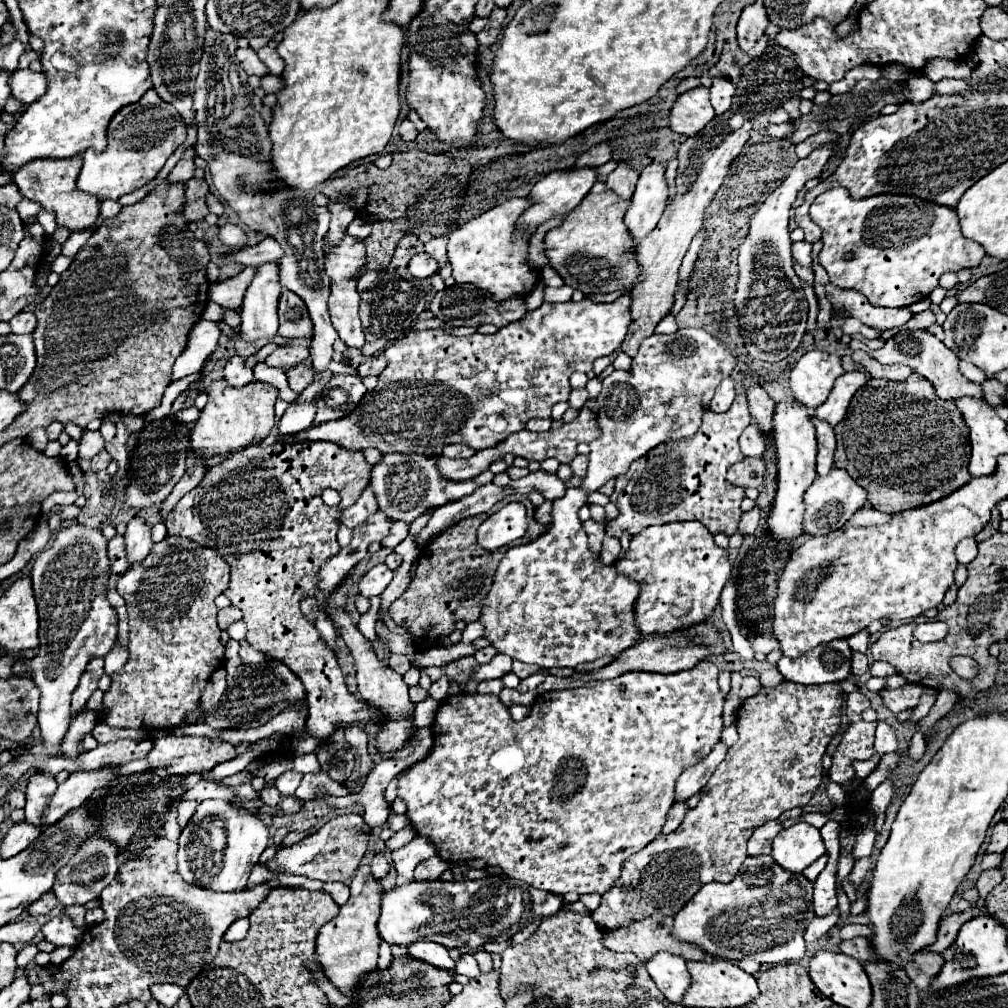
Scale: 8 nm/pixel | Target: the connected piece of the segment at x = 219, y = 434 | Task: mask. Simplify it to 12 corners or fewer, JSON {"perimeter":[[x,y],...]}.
{"perimeter":[[216,380],[190,432],[196,456],[226,458],[274,426],[276,388]]}

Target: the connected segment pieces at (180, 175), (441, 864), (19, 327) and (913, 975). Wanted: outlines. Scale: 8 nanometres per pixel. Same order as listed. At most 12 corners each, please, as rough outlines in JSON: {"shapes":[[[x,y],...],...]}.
{"shapes":[[[192,146],[180,158],[170,170],[168,182],[186,182],[194,172]],[[438,856],[416,866],[414,880],[438,880],[448,864]],[[22,310],[8,324],[12,334],[30,334],[36,316]],[[918,952],[906,964],[908,978],[924,992],[944,958]]]}

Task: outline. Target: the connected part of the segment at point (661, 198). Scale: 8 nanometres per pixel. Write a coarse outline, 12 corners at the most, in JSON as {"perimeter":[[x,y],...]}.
{"perimeter":[[664,166],[642,170],[624,222],[634,244],[666,208]]}

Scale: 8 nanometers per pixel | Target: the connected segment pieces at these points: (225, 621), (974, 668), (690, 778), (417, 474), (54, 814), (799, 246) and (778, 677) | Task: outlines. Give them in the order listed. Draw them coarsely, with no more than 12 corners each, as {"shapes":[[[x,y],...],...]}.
{"shapes":[[[234,606],[218,610],[218,626],[226,630],[242,612]],[[956,656],[950,666],[960,678],[976,678],[978,664],[970,656]],[[722,740],[676,782],[676,800],[688,800],[706,786],[726,756]],[[386,454],[372,468],[378,508],[412,522],[492,482],[444,480],[434,456]],[[148,760],[72,772],[56,790],[42,826],[78,808],[114,778],[148,770]],[[806,242],[792,244],[792,260],[800,266],[812,266],[810,250]],[[776,668],[760,674],[766,688],[778,686],[784,678]]]}

